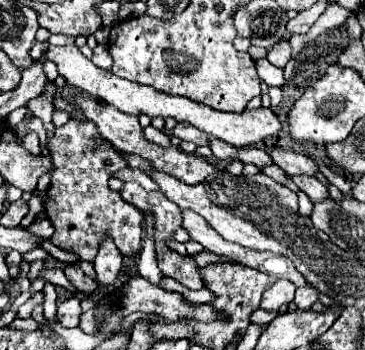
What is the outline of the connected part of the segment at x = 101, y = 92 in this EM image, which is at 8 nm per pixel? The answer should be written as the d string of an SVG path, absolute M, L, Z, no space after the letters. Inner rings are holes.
M65 45L65 47L49 47L49 51L45 53L47 59L55 61L59 67L59 75L63 75L67 79L69 85L73 85L75 89L83 91L89 97L101 99L113 107L117 107L119 111L125 111L129 115L139 115L139 113L147 113L149 117L173 117L175 121L187 121L193 127L197 127L199 131L213 135L237 149L241 147L251 147L267 137L277 137L281 131L281 121L277 119L277 115L271 109L247 109L245 113L217 113L215 109L209 109L205 105L197 105L185 97L169 97L167 93L157 93L155 89L149 89L147 85L133 85L133 81L125 81L119 77L113 77L111 71L103 71L99 67L95 67L89 59L85 59L79 51L77 45Z

